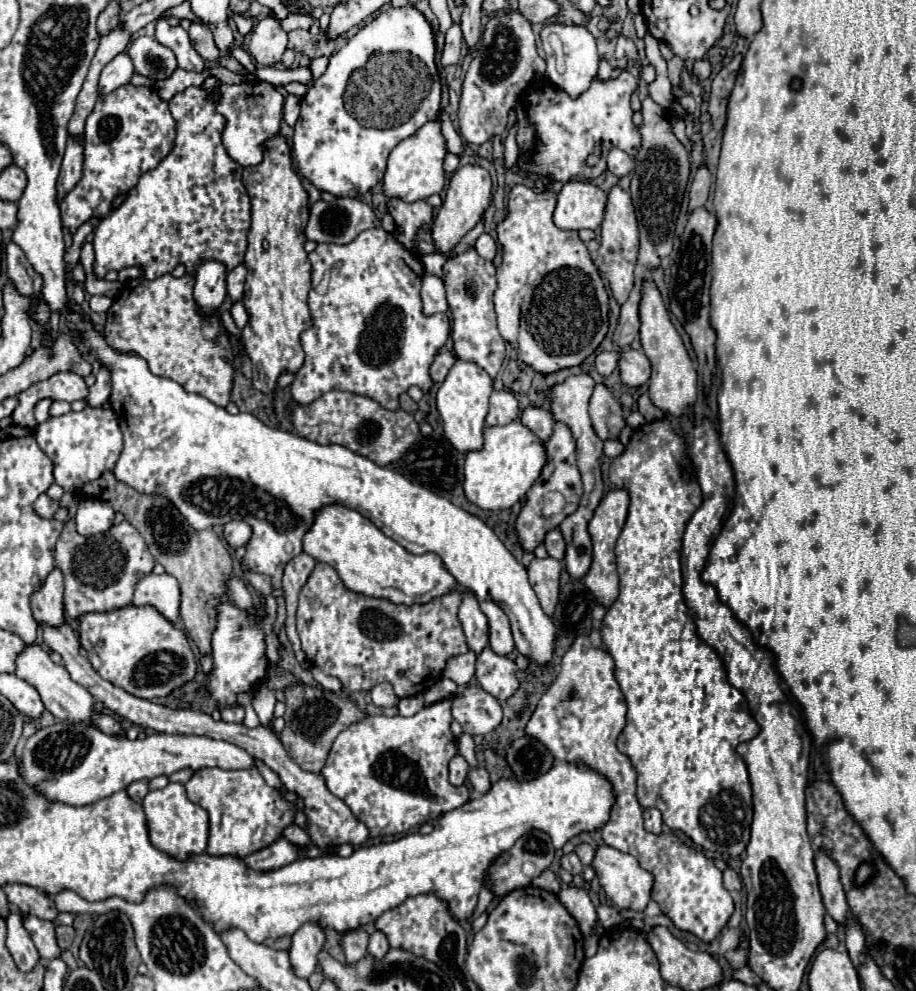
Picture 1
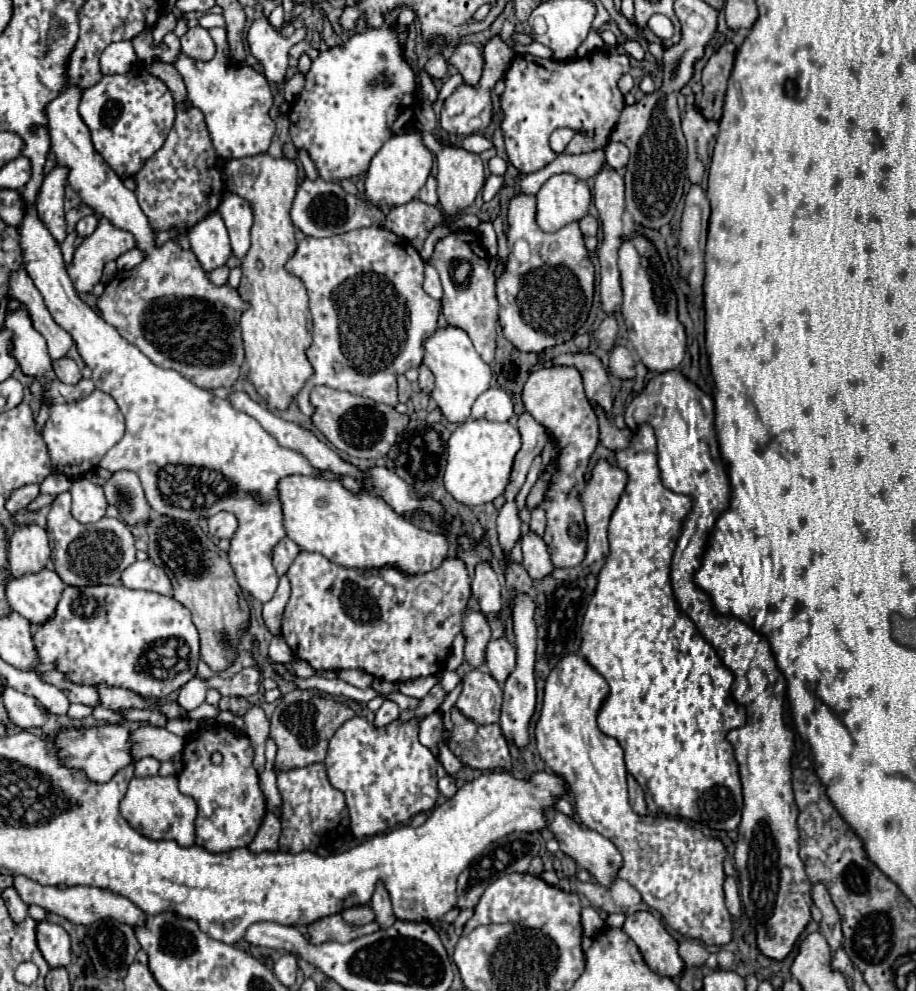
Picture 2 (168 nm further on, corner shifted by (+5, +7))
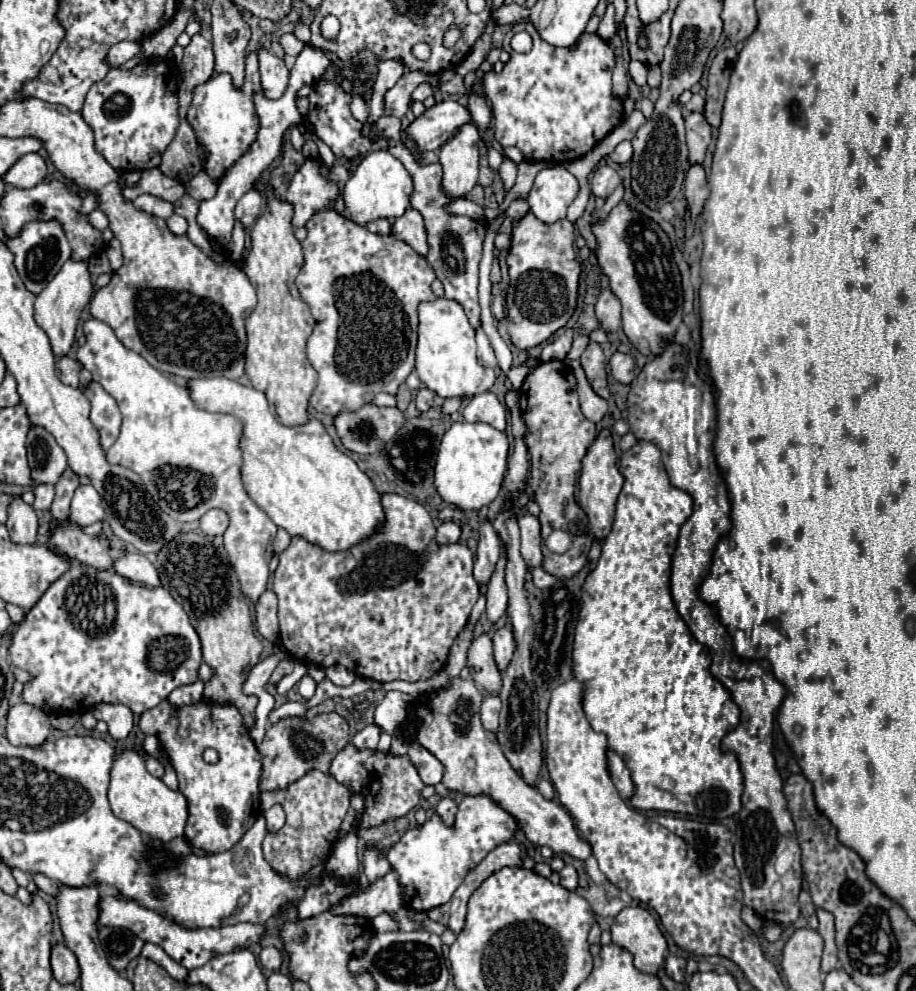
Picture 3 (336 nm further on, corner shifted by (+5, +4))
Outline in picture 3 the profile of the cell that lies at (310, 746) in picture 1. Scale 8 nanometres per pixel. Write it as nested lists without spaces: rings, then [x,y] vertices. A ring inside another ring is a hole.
[[[336,712],[318,714],[312,720],[300,718],[300,716],[288,716],[278,720],[270,726],[270,730],[264,736],[264,742],[258,746],[260,758],[262,758],[262,778],[260,778],[260,790],[278,790],[286,788],[286,784],[302,778],[310,770],[328,772],[332,758],[346,746],[350,740],[348,720]]]

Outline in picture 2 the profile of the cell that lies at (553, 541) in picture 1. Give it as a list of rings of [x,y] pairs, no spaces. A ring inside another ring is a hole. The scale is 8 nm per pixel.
[[[536,507],[530,515],[530,529],[536,531],[538,535],[544,535],[544,529],[546,529],[546,517],[544,517],[544,511],[540,507]]]

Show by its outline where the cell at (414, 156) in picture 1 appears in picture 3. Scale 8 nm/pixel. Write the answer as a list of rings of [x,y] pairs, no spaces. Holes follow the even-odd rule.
[[[376,150],[376,152],[370,152],[366,158],[362,158],[362,162],[356,166],[352,178],[344,186],[342,198],[346,204],[348,216],[356,224],[364,226],[366,222],[376,220],[376,218],[402,216],[406,212],[406,208],[410,206],[412,190],[414,190],[412,176],[404,168],[404,164],[398,158],[394,158],[388,150]]]

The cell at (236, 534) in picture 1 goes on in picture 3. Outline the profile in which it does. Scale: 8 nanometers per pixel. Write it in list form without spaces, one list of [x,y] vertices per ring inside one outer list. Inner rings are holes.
[[[210,510],[206,512],[202,518],[200,518],[200,528],[206,536],[220,536],[226,532],[230,520],[228,520],[228,514],[222,512],[222,510]]]

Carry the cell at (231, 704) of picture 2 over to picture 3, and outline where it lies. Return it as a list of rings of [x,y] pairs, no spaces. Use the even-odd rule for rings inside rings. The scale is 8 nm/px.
[[[180,532],[172,542],[168,542],[154,562],[162,586],[182,604],[190,622],[194,624],[200,640],[204,662],[214,670],[210,686],[204,688],[204,700],[212,704],[230,704],[238,708],[244,718],[244,726],[254,726],[254,710],[258,704],[256,696],[246,696],[242,692],[242,682],[250,666],[258,664],[262,654],[262,642],[254,636],[250,608],[242,596],[234,568],[230,568],[224,548],[212,546],[212,542],[196,532]]]

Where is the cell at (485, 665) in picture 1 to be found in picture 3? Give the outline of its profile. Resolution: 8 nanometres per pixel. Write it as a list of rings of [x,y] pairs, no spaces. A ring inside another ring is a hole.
[[[502,626],[494,632],[492,642],[494,642],[494,658],[496,658],[496,664],[498,664],[498,670],[504,672],[508,668],[512,656],[514,656],[514,650],[516,650],[514,636],[506,626]]]

